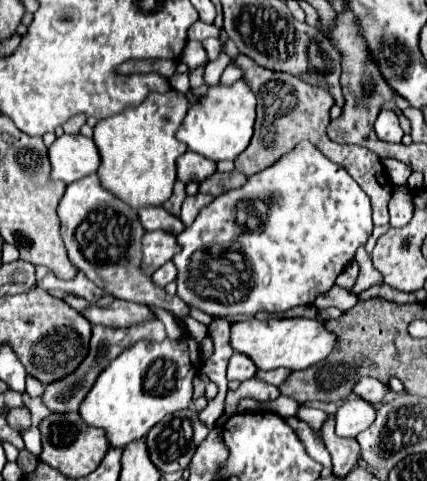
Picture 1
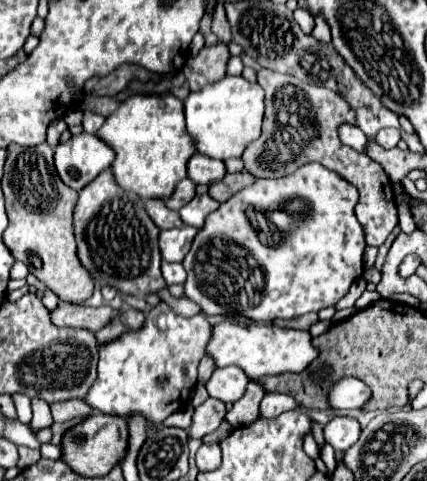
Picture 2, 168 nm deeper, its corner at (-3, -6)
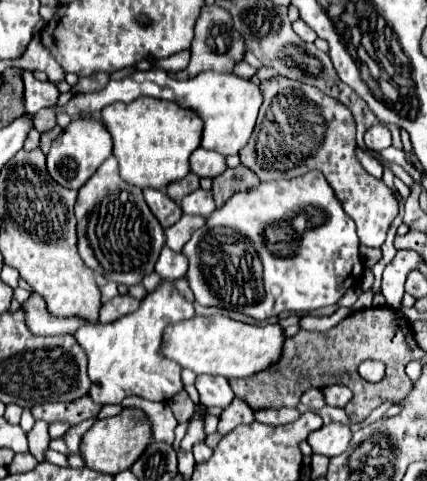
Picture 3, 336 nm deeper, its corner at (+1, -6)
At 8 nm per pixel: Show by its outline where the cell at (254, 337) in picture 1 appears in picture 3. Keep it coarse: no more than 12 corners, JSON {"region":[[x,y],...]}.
{"region":[[194,316],[164,356],[196,374],[248,378],[278,364],[280,324]]}

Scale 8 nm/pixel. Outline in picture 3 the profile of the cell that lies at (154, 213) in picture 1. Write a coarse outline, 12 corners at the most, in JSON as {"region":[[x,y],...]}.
{"region":[[146,188],[144,198],[164,228],[182,216],[164,190]]}

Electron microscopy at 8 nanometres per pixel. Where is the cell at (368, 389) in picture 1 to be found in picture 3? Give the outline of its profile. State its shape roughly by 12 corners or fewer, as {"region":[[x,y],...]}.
{"region":[[306,390],[300,402],[310,410],[328,406],[322,390]]}

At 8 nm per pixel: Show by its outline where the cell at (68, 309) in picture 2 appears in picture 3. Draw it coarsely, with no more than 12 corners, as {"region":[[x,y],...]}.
{"region":[[42,296],[26,300],[28,328],[40,336],[72,334],[88,322],[48,312]]}

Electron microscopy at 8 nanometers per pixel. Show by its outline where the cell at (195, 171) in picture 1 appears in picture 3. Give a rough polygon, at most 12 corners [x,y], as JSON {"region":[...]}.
{"region":[[198,148],[190,156],[190,172],[216,178],[226,170],[222,154]]}

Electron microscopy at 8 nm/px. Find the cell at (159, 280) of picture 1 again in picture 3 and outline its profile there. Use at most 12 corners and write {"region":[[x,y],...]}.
{"region":[[164,246],[156,272],[166,282],[184,278],[186,256]]}

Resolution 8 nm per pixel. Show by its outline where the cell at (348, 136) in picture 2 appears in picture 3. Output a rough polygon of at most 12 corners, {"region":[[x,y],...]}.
{"region":[[356,148],[356,156],[366,172],[382,178],[382,164]]}

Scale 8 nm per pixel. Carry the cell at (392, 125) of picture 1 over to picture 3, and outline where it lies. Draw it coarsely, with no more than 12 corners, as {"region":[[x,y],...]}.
{"region":[[374,124],[364,142],[370,150],[382,152],[392,144],[386,124]]}

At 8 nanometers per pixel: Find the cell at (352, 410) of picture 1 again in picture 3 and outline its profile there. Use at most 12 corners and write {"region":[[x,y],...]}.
{"region":[[332,422],[308,436],[316,454],[332,458],[348,448],[352,432]]}

